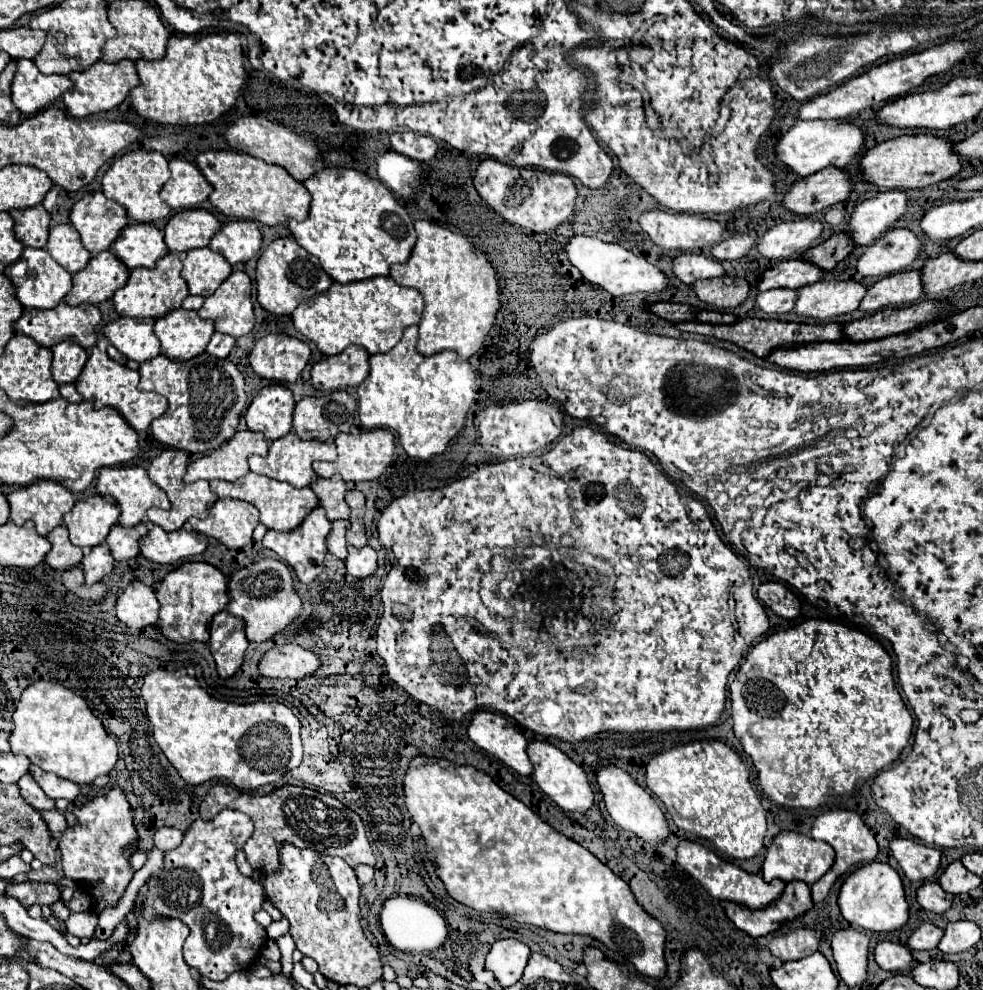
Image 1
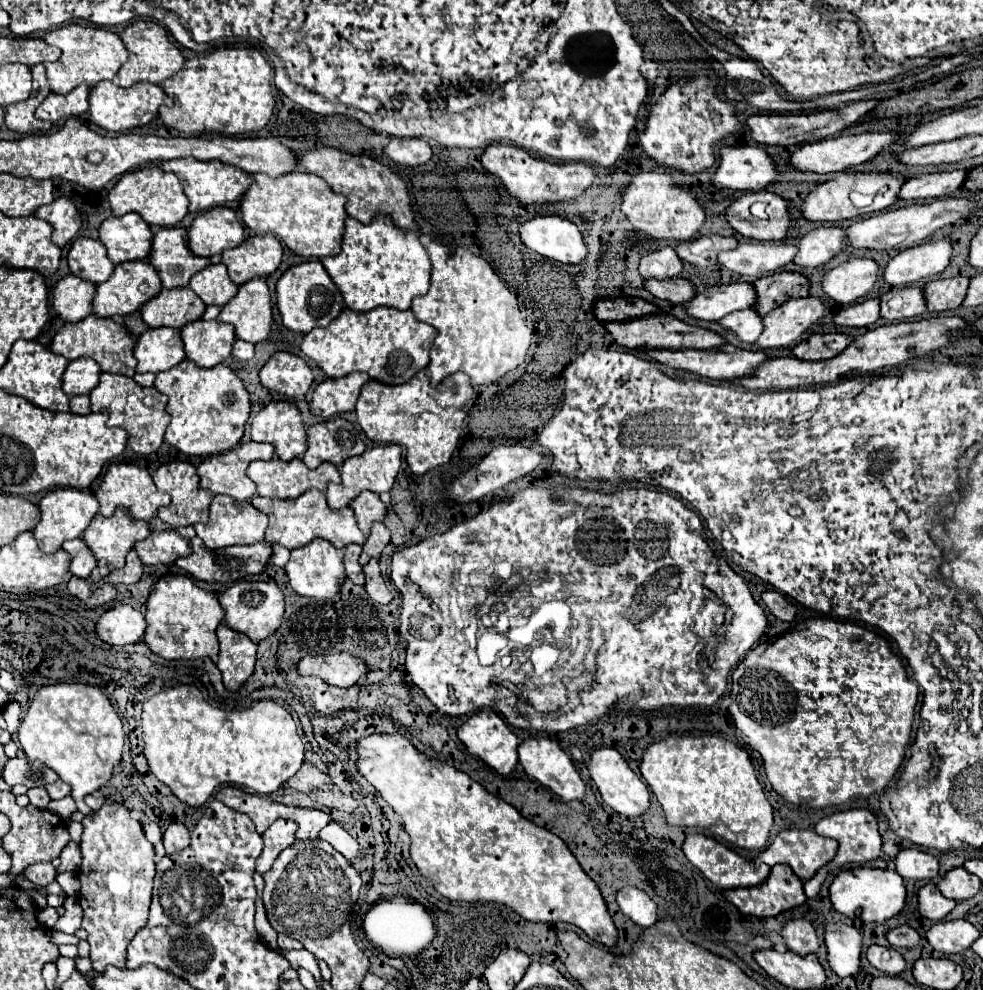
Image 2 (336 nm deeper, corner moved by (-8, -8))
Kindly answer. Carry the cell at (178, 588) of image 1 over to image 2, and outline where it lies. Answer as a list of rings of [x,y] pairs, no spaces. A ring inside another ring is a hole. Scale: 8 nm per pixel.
[[[167,574],[163,576],[151,590],[147,600],[147,628],[143,642],[149,650],[165,660],[179,658],[201,658],[201,656],[217,656],[219,642],[215,636],[217,626],[223,620],[223,608],[219,606],[215,594],[201,590],[183,574]]]

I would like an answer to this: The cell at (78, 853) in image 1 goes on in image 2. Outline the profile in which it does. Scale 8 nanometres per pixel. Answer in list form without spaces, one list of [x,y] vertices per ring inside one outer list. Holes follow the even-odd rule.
[[[105,804],[93,818],[83,818],[83,836],[81,836],[81,856],[83,864],[79,868],[79,906],[83,908],[83,928],[87,930],[91,954],[89,960],[95,972],[105,972],[107,966],[127,968],[127,946],[131,944],[133,936],[147,926],[149,918],[149,904],[151,904],[151,890],[153,890],[153,876],[155,876],[155,850],[153,844],[145,838],[141,822],[131,816],[131,812],[121,806],[115,808]]]

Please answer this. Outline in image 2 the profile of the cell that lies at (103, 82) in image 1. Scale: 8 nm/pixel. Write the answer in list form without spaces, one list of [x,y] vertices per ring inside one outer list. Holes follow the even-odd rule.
[[[99,82],[97,86],[91,88],[91,94],[89,94],[91,122],[109,132],[125,132],[125,130],[149,124],[157,116],[157,110],[161,104],[173,106],[173,100],[163,92],[161,86],[155,86],[149,82],[139,82],[129,88],[121,88],[115,82]]]

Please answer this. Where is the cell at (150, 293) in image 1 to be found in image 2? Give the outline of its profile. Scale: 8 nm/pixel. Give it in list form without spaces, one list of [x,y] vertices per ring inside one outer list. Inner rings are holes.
[[[191,288],[161,290],[149,304],[141,306],[141,316],[149,326],[183,328],[203,316],[205,304]]]

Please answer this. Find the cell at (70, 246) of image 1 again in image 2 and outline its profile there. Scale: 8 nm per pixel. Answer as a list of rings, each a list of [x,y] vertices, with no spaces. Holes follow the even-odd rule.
[[[77,238],[69,250],[69,268],[75,276],[93,284],[105,282],[113,274],[113,262],[107,258],[103,242],[93,238]]]

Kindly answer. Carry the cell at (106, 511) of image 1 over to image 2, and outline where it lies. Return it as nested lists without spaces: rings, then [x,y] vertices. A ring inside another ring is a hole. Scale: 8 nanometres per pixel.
[[[117,508],[109,518],[97,514],[83,532],[83,540],[93,550],[101,566],[121,568],[135,542],[147,538],[149,534],[151,530],[147,522],[133,520],[125,508]]]

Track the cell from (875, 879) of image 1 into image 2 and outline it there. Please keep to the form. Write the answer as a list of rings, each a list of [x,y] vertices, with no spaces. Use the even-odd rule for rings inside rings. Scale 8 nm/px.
[[[859,866],[853,870],[843,870],[833,878],[829,886],[829,898],[833,908],[849,918],[861,918],[863,922],[885,922],[903,908],[905,884],[903,878],[893,870]]]

